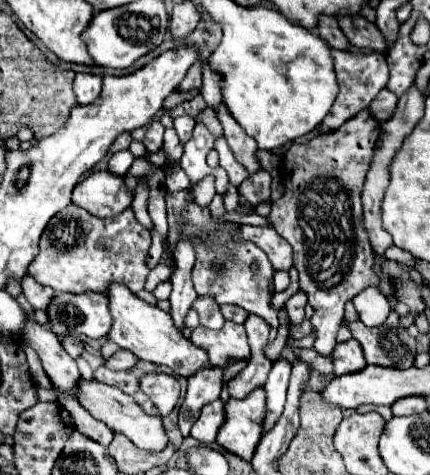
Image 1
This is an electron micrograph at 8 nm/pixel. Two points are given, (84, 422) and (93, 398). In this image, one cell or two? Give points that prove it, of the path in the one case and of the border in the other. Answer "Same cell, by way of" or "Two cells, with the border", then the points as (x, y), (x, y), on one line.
Two cells, with the border (79, 399), (81, 406), (87, 412), (90, 412), (91, 416), (94, 416), (97, 420), (102, 420), (114, 433)

